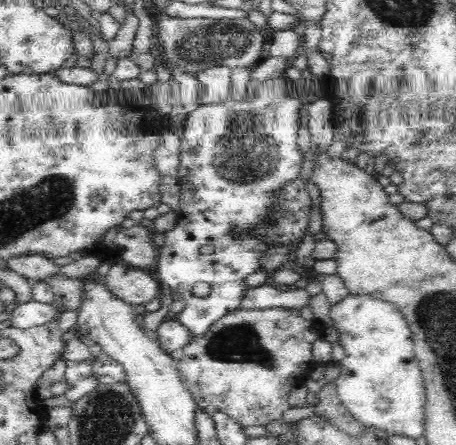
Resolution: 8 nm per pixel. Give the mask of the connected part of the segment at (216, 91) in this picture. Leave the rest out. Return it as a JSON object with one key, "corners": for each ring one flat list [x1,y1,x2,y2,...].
{"corners":[[212,66,193,74,199,83,199,95,203,103,219,102,231,89,232,69,226,66]]}

